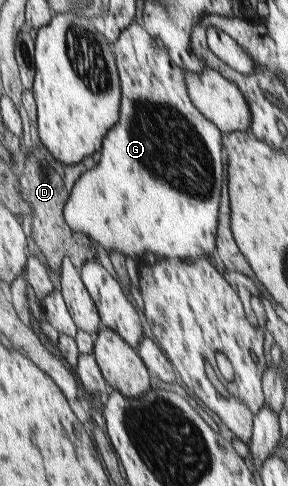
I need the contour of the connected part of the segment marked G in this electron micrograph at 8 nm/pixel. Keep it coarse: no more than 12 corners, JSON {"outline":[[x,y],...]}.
{"outline":[[140,24],[122,118],[65,219],[106,252],[216,257],[224,133]]}

